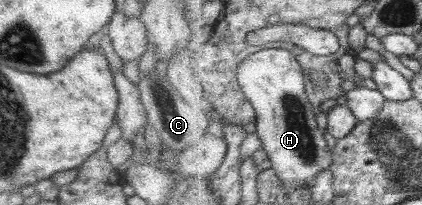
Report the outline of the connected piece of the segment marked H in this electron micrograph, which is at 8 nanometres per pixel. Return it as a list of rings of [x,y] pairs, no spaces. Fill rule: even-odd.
[[[266,46],[251,53],[238,66],[238,84],[257,112],[257,135],[263,150],[267,151],[286,185],[311,188],[321,171],[334,163],[334,152],[329,148],[323,134],[327,132],[317,126],[313,105],[306,92],[306,72],[292,51]]]

